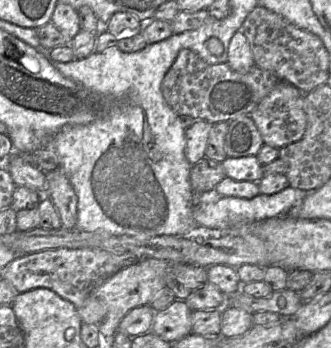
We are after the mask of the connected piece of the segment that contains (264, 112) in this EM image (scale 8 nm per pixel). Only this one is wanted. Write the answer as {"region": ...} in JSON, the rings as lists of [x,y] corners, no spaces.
{"region":[[[281,81],[261,100],[250,113],[250,117],[258,128],[264,144],[280,149],[297,142],[303,137],[307,127],[304,94],[292,84]]]}

